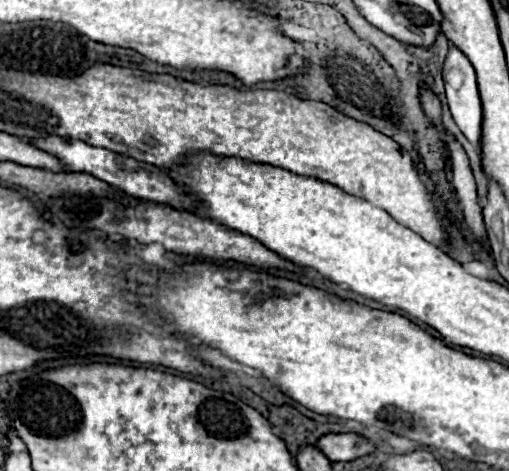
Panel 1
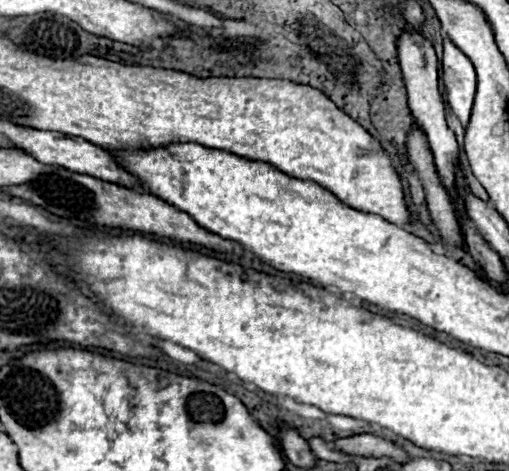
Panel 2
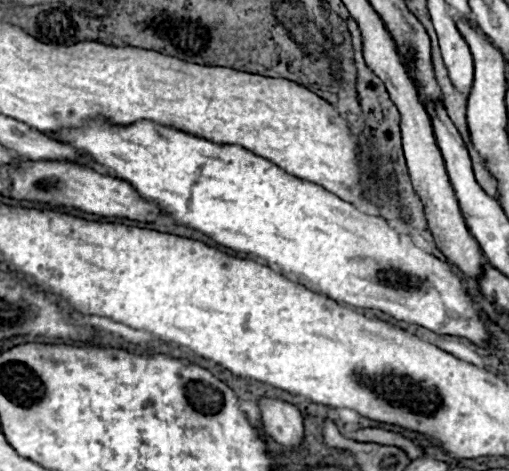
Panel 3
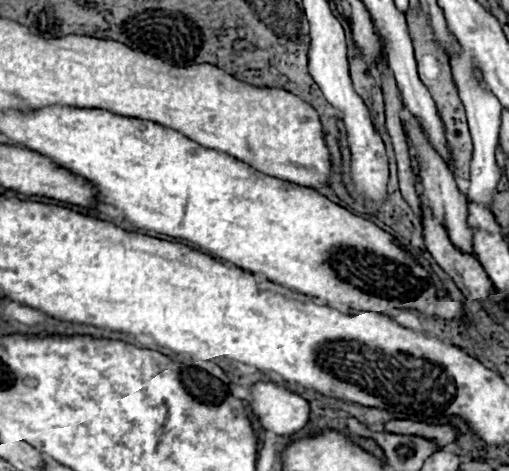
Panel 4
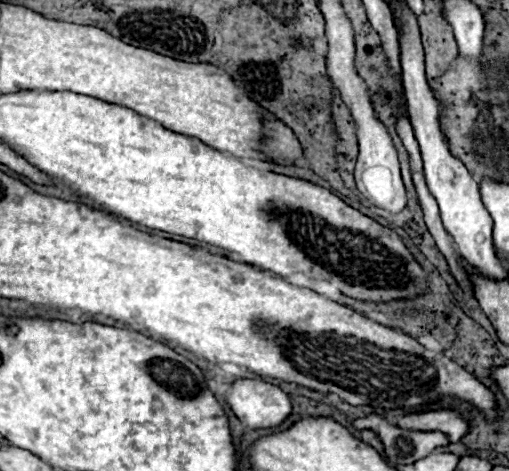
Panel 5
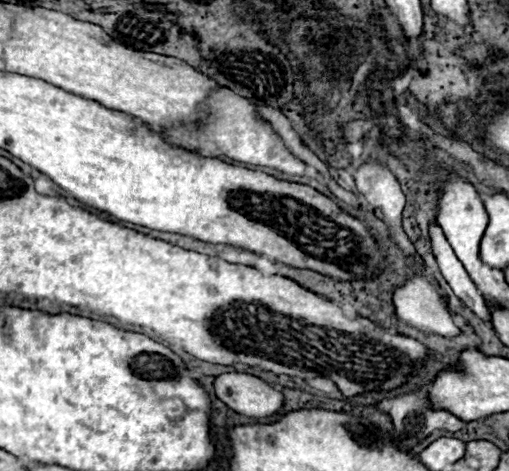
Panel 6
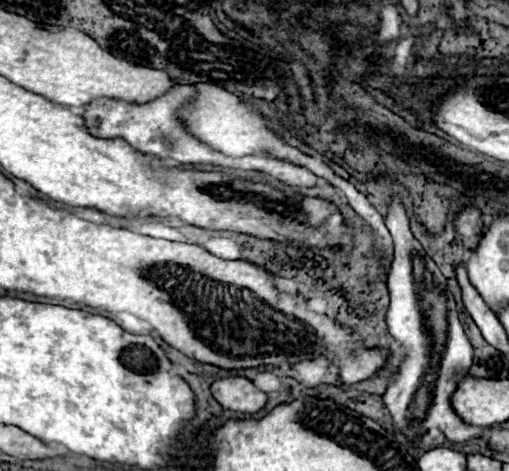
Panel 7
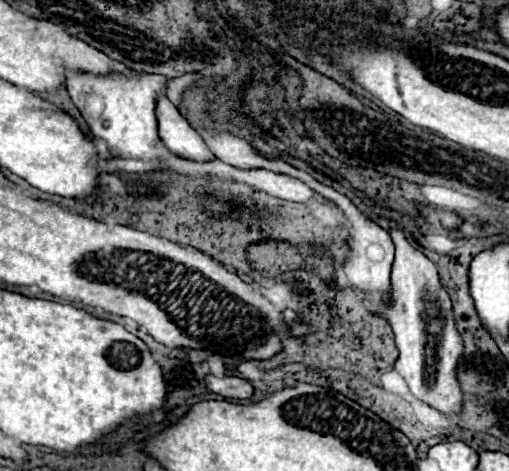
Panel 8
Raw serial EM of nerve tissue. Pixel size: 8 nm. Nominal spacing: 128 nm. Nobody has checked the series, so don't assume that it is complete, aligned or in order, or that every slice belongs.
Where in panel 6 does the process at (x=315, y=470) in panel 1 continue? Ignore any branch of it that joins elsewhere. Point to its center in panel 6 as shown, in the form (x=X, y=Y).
(x=243, y=393)

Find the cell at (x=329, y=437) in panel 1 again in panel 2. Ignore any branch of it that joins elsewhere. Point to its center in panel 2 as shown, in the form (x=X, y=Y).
(x=364, y=445)

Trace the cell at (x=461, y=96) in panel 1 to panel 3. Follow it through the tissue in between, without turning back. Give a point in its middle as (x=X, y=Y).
(x=456, y=53)

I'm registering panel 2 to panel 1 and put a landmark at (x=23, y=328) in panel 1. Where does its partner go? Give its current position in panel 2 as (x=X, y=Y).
(x=23, y=320)

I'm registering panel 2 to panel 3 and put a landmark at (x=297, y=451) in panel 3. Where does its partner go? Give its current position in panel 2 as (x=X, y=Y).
(x=295, y=455)

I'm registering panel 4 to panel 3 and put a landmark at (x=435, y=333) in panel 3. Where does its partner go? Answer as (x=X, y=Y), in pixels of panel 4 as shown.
(x=445, y=330)

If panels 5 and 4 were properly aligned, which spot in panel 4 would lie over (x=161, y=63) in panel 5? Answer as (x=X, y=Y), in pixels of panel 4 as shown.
(x=151, y=66)

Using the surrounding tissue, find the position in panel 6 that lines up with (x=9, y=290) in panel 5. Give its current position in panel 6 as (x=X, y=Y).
(x=7, y=292)

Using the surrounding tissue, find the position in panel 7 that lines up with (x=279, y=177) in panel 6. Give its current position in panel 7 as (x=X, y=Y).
(x=288, y=176)

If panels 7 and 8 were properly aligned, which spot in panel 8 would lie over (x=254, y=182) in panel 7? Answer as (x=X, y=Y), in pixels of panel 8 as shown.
(x=250, y=182)

